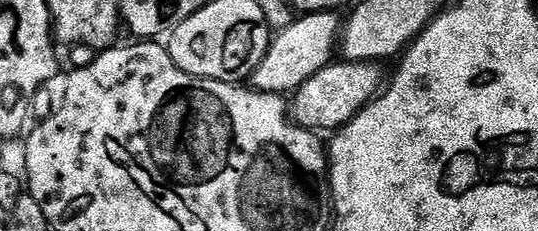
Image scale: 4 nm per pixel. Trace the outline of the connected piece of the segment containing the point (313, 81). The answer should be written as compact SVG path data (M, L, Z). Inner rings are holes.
M331 61L324 69L320 69L320 73L308 77L308 81L304 81L304 85L293 92L288 110L294 122L309 131L337 131L345 123L356 118L379 94L384 83L384 75L382 79L382 71L378 67L381 66L377 62Z

